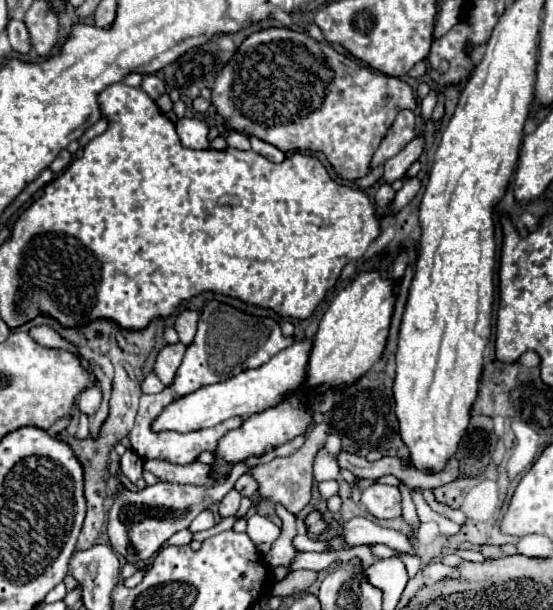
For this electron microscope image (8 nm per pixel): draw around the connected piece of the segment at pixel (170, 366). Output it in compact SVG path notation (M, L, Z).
M171 344L171 346L165 346L165 348L159 352L153 372L159 376L159 380L161 380L165 386L173 384L175 372L177 372L177 368L179 368L183 356L185 356L185 350L187 350L185 344Z

